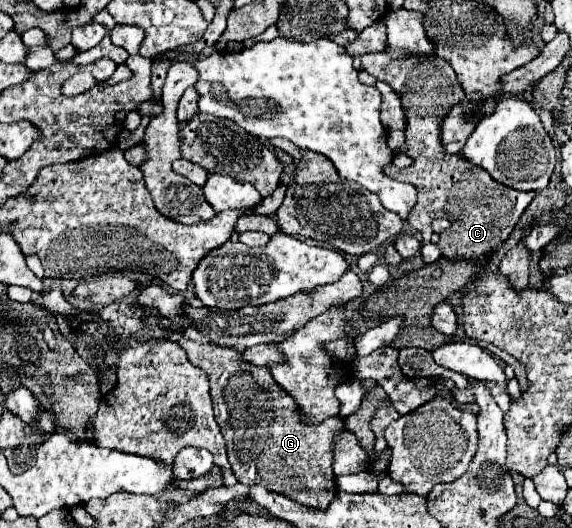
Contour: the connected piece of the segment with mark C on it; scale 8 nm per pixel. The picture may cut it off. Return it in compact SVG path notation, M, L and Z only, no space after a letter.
M374 52L360 56L360 70L366 70L376 80L390 84L398 96L402 96L402 106L406 108L406 140L398 148L398 154L410 156L412 166L402 170L396 166L386 166L384 174L394 180L414 184L418 192L418 206L422 202L424 208L432 208L438 216L450 220L450 228L440 234L438 242L444 258L454 262L470 260L472 264L484 268L490 262L490 256L504 246L536 194L502 186L496 180L490 180L490 174L468 160L444 154L440 144L442 120L450 106L464 100L462 86L458 84L454 70L444 60L438 60L434 54L390 60L386 52Z

